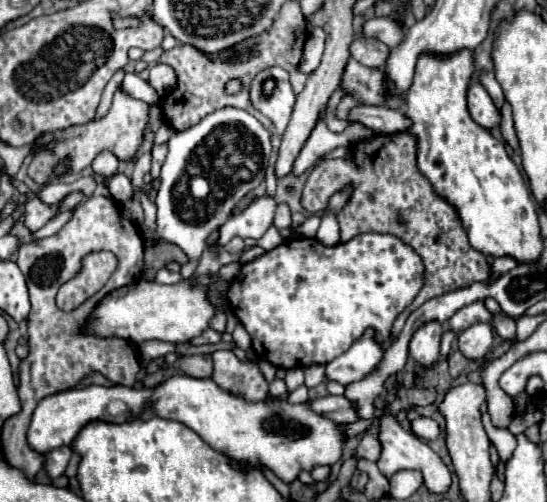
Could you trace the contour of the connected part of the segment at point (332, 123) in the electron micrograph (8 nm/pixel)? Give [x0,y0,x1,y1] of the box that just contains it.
[325,87,348,133]

